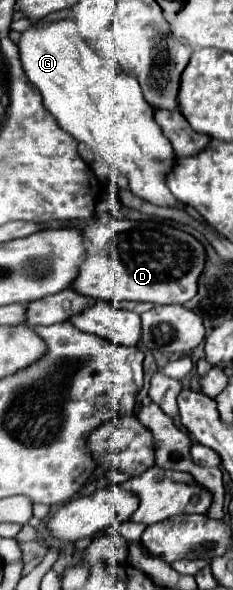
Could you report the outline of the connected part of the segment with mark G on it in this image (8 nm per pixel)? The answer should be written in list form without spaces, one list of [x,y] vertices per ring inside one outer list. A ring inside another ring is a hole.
[[[32,20],[20,34],[18,48],[26,76],[40,90],[46,110],[68,134],[90,146],[96,158],[126,174],[130,190],[136,196],[158,206],[180,208],[168,186],[164,186],[164,174],[176,158],[174,150],[160,126],[156,126],[152,106],[144,100],[136,78],[106,60],[100,50],[88,46],[72,20],[54,20],[48,24]],[[130,162],[140,162],[140,166]]]

